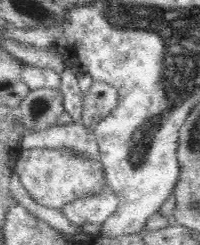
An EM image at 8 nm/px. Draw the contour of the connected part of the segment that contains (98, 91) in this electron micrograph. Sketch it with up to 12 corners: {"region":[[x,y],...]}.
{"region":[[93,81],[82,104],[82,125],[94,130],[120,100],[118,91]]}

